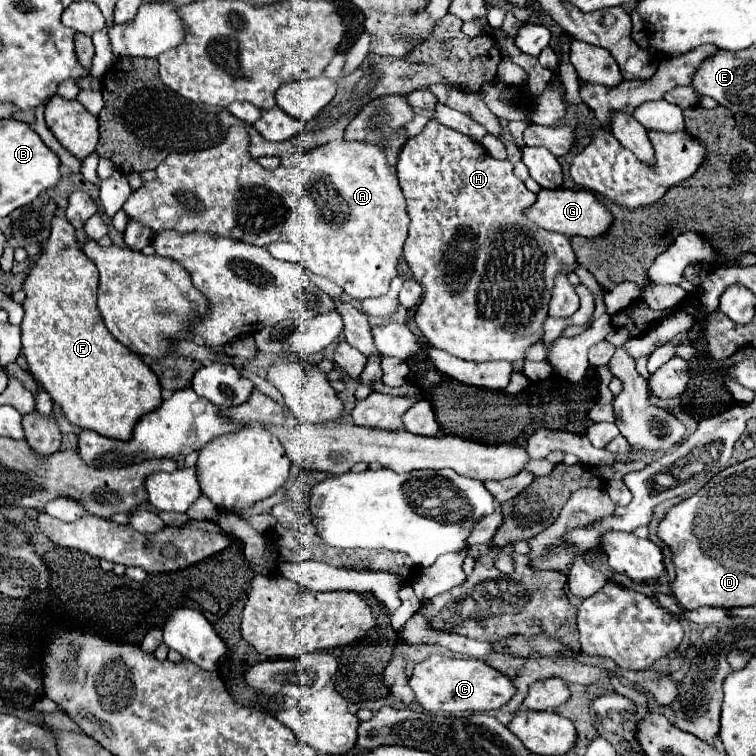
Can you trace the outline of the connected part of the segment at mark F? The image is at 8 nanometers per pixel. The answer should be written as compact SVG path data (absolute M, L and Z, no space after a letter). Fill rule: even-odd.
M64 217L52 219L52 233L48 241L42 243L40 257L30 269L22 289L26 299L24 319L22 319L22 355L26 357L34 379L50 393L52 401L56 401L68 421L82 429L92 429L100 435L112 439L130 439L136 421L162 403L162 389L152 375L152 369L128 347L118 343L112 333L106 329L104 319L96 305L98 295L98 271L96 265L86 257L80 249L74 227Z

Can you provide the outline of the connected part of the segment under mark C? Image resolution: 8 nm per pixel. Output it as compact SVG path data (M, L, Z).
M432 655L426 661L414 667L414 673L408 681L416 701L426 711L492 711L502 707L514 695L514 685L500 671L476 659L452 659L444 655Z

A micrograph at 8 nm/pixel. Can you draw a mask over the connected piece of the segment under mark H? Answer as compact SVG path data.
M430 119L420 135L406 141L406 145L400 151L396 171L398 171L402 193L404 193L406 203L408 203L408 215L412 219L410 221L410 235L406 239L406 245L404 245L404 261L408 263L414 279L424 289L422 303L418 305L418 309L414 313L414 321L416 321L416 327L420 329L420 333L426 337L426 341L432 347L442 349L442 351L446 351L450 355L460 357L460 359L468 359L468 361L498 361L498 359L504 359L504 361L510 361L510 363L522 359L524 351L530 345L534 345L536 341L540 341L540 337L544 335L542 323L544 323L544 319L548 315L548 299L550 299L550 293L552 293L554 277L560 271L570 273L570 271L576 269L576 255L574 255L574 251L570 247L568 237L564 237L560 233L546 231L542 227L536 227L534 223L528 223L528 219L524 217L522 211L536 203L536 195L532 191L528 191L526 185L512 173L512 163L510 161L498 161L498 159L490 157L490 153L480 143L472 141L466 135L460 135L458 131L438 123L436 119Z

